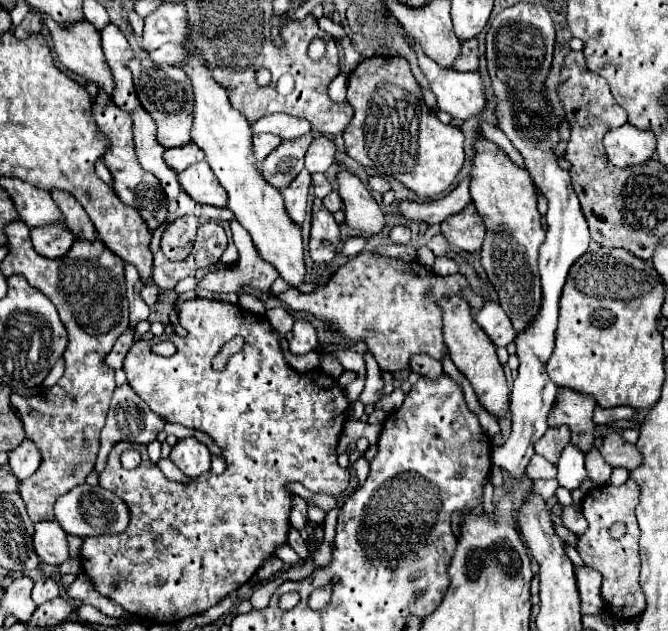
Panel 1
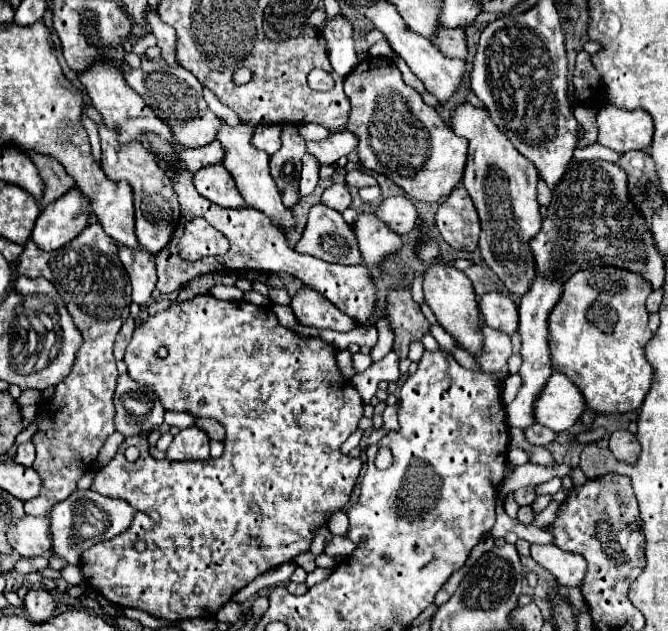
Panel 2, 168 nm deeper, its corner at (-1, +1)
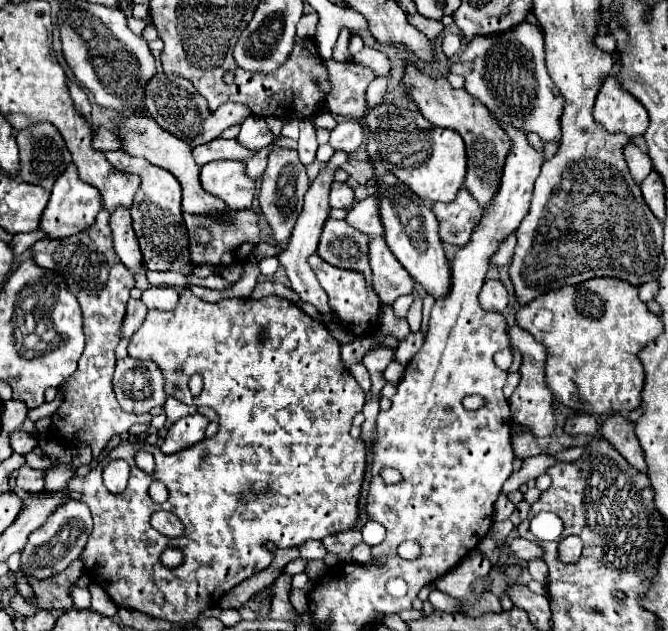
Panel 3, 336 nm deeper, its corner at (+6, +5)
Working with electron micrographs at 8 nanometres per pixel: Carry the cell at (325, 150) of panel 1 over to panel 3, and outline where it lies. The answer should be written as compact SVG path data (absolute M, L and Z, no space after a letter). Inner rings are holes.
M347 120L347 122L341 122L337 124L333 130L331 130L331 140L329 144L335 148L335 150L345 150L345 152L355 152L365 140L365 130L359 122L355 120Z

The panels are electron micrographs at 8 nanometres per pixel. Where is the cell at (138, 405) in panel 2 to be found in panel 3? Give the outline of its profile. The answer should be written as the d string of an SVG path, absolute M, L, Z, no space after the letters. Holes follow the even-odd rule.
M131 356L119 358L117 368L113 374L113 390L117 394L117 400L125 412L135 412L135 414L145 414L153 406L163 406L167 400L167 394L163 390L165 378L159 366L153 360L137 360Z

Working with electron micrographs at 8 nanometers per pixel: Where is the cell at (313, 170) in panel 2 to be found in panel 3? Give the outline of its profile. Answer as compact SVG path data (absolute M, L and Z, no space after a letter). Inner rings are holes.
M299 118L299 158L305 166L309 166L315 160L315 150L317 150L317 136L315 136L315 124L313 118Z

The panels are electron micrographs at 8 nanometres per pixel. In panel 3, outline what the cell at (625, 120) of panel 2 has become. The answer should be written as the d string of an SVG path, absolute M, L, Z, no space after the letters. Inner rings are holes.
M613 76L603 82L593 116L605 126L605 130L623 132L629 138L645 134L649 126L649 116L643 104L625 88L621 88Z

